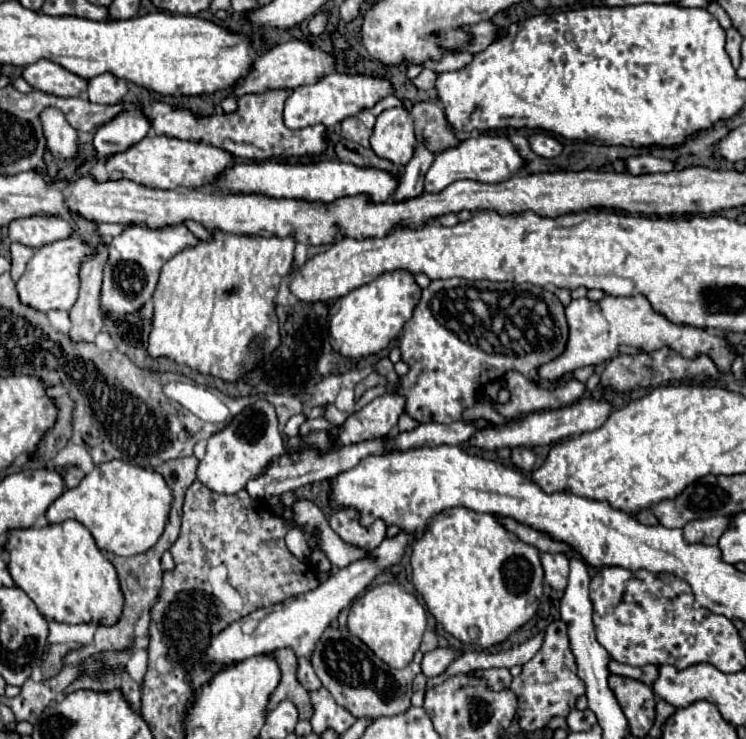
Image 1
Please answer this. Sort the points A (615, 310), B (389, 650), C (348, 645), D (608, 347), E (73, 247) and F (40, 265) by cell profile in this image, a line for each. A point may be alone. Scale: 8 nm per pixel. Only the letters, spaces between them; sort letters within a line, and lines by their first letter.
A D
B
C
E F

